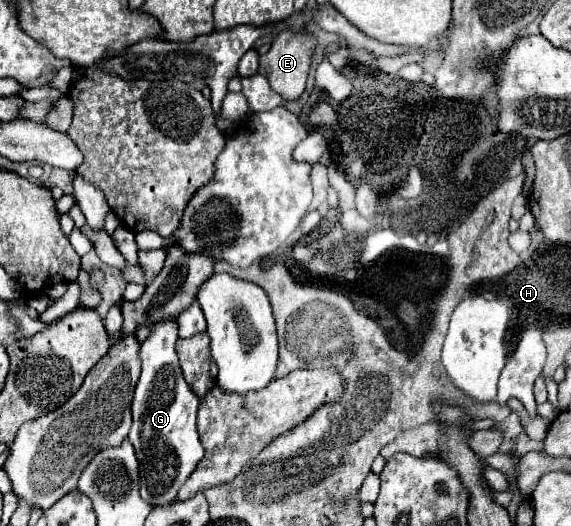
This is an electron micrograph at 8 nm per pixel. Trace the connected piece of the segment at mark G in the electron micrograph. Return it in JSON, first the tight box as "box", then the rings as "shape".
{"box":[129,318,203,506],"shape":[[[177,318],[155,322],[149,330],[149,338],[141,344],[143,368],[133,396],[133,426],[129,430],[129,440],[139,456],[143,500],[165,506],[175,500],[183,482],[203,458],[203,446],[197,434],[199,398],[187,388],[175,354],[175,342],[179,338]]]}

